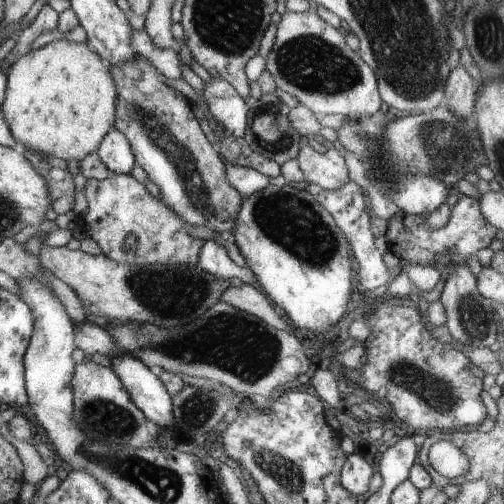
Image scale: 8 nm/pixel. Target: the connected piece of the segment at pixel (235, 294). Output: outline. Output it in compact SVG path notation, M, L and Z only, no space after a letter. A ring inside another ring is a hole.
M242 283L241 286L230 286L220 295L219 301L254 315L278 330L298 332L288 317L278 310L259 287L254 285Z

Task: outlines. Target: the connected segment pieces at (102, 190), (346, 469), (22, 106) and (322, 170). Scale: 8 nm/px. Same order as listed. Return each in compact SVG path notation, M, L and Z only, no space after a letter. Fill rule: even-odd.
M112 174L99 181L87 179L86 198L88 211L86 216L78 216L77 224L82 225L89 236L101 248L101 252L108 258L120 264L134 263L137 265L188 265L195 267L199 264L200 251L203 240L188 233L187 222L179 217L161 198L154 197L143 184L130 175ZM132 235L137 238L137 243L131 249L125 249L127 237Z
M356 451L346 457L341 470L340 480L342 486L350 494L358 497L368 490L370 479L374 473L372 465L368 462L368 458L363 457Z
M66 37L52 41L39 49L24 53L7 72L7 87L2 105L9 133L24 149L44 153L60 160L86 158L100 146L106 133L113 127L117 90L110 70L88 44L69 42Z
M313 141L300 148L297 159L305 174L304 183L336 190L350 182L344 158L332 146L320 149Z

